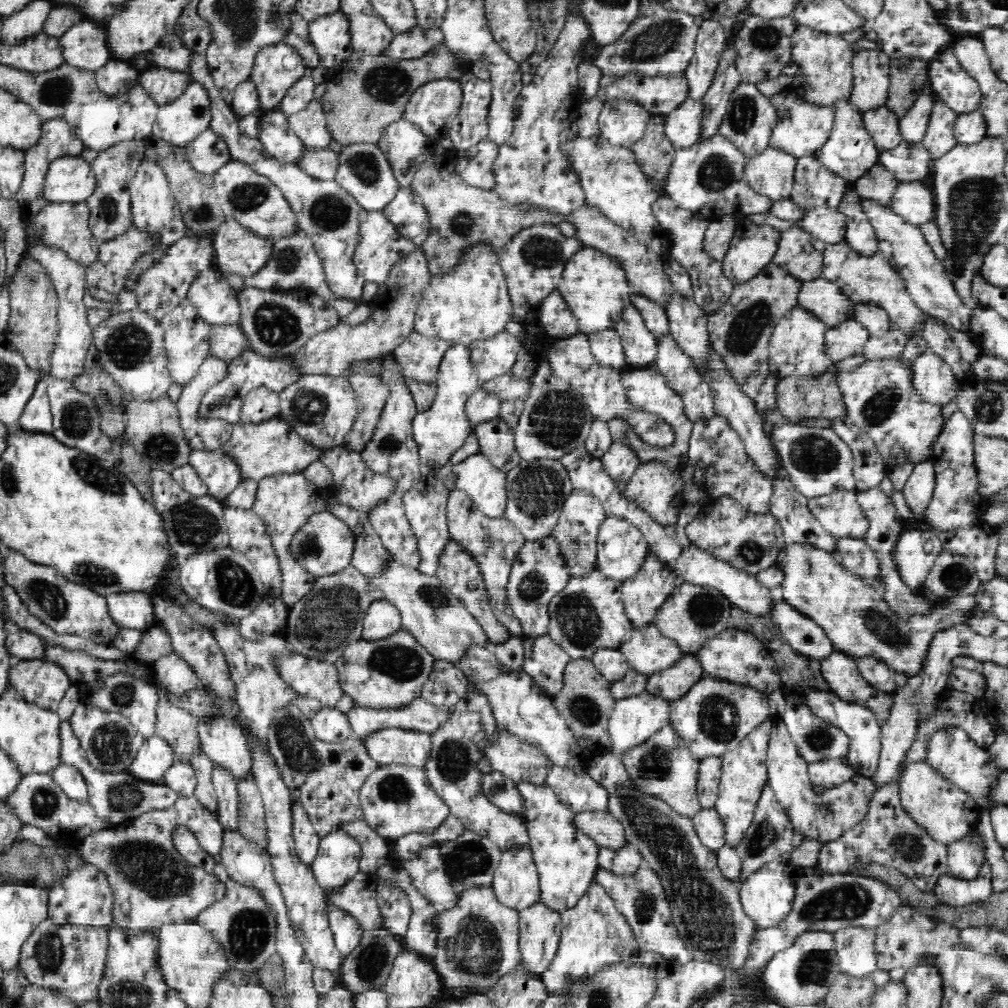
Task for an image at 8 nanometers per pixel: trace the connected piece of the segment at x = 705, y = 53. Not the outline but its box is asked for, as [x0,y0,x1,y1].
[682,20,728,101]

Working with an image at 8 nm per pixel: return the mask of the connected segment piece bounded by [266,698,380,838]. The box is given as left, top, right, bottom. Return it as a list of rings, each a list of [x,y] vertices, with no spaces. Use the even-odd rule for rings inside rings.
[[[290,698],[282,708],[272,710],[266,741],[282,769],[282,777],[292,792],[294,805],[303,809],[318,837],[327,836],[339,827],[362,818],[360,787],[380,766],[370,756],[364,742],[354,735],[339,743],[318,740],[311,720],[296,705],[296,698]]]

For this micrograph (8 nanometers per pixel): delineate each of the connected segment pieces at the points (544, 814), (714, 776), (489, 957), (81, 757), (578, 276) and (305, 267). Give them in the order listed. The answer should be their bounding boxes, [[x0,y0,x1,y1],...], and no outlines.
[[520,784,599,914],[697,757,722,809],[428,887,520,997],[58,720,181,823],[557,248,634,336],[243,234,355,319]]

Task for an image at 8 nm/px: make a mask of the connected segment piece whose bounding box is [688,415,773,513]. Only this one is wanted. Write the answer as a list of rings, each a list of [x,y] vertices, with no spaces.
[[[716,415],[708,424],[693,426],[688,465],[694,467],[695,483],[710,497],[730,496],[753,513],[768,513],[773,484],[764,477],[745,452],[740,436]]]

